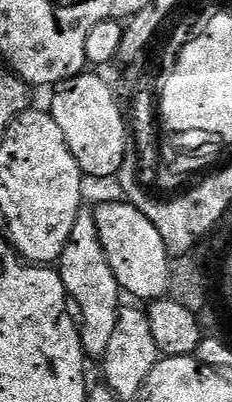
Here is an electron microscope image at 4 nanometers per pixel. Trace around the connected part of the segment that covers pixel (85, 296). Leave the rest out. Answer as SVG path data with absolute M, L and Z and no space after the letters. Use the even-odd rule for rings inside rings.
M80 212L76 216L76 222L72 224L72 232L68 236L68 242L63 246L56 269L62 278L69 301L80 319L82 350L86 353L87 359L101 360L108 352L108 343L112 340L113 329L116 328L120 309L120 287L108 264L108 256L100 244L93 213Z

